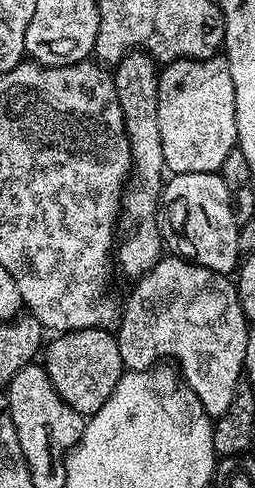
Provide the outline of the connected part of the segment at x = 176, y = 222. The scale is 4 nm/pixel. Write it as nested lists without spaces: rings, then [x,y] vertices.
[[[184,172],[165,179],[160,199],[160,233],[171,255],[195,262],[217,274],[235,273],[238,253],[239,215],[235,211],[228,184],[221,173]]]

